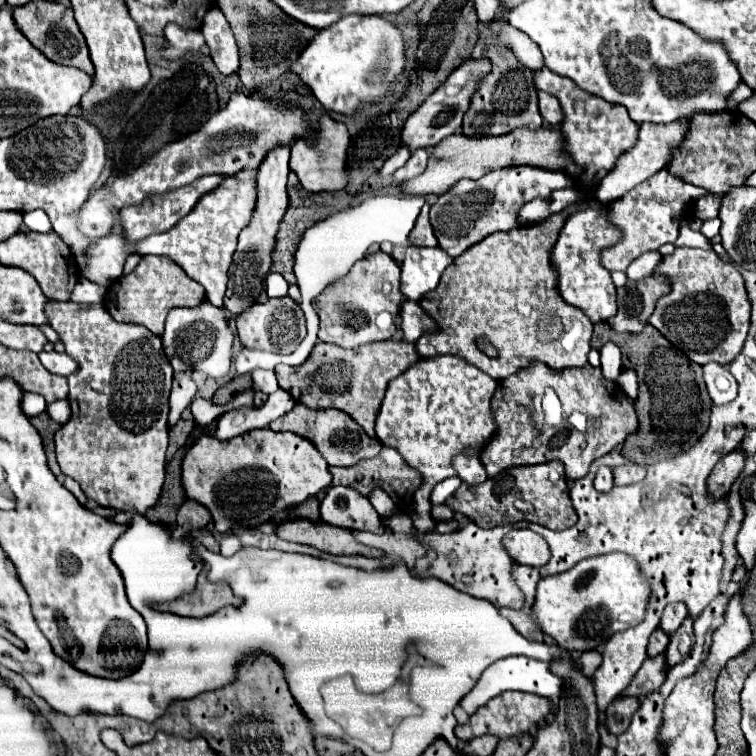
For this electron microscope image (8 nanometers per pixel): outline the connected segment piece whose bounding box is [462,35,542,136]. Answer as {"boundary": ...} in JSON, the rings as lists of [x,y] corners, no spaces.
{"boundary":[[[482,35],[479,41],[484,46],[485,57],[492,60],[492,72],[480,82],[480,88],[472,98],[470,110],[464,116],[462,132],[466,136],[502,136],[516,128],[530,128],[530,130],[540,128],[542,116],[538,112],[538,98],[532,72],[526,70],[522,64],[518,64],[516,58],[510,52],[506,52],[504,46],[490,48]]]}

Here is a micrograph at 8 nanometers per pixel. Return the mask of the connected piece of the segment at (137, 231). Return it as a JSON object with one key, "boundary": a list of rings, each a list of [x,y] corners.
{"boundary":[[[210,174],[210,176],[202,176],[196,182],[192,182],[190,186],[182,186],[178,190],[172,190],[168,194],[156,194],[150,196],[148,200],[144,200],[140,206],[128,206],[122,208],[120,216],[122,216],[122,228],[124,228],[124,236],[128,242],[132,240],[142,240],[150,234],[162,234],[170,228],[174,228],[198,202],[198,198],[202,198],[204,194],[212,192],[214,188],[218,188],[218,184],[222,184],[222,174]]]}

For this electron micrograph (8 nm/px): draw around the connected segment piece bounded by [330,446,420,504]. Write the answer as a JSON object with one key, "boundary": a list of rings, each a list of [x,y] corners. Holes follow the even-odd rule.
{"boundary":[[[382,446],[380,454],[374,458],[366,458],[360,460],[354,466],[346,466],[346,468],[330,468],[330,472],[334,474],[332,484],[342,484],[342,486],[352,486],[356,488],[360,494],[368,496],[376,486],[382,488],[396,504],[406,504],[406,498],[420,486],[420,474],[414,470],[406,470],[408,464],[402,460],[402,456],[398,456],[398,452],[394,448],[386,448]],[[356,476],[362,476],[362,480],[358,480]],[[410,492],[410,494],[408,494]]]}

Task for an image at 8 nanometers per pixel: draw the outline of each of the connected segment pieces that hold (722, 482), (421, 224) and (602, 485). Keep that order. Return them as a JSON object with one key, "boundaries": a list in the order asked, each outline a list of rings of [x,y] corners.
{"boundaries":[[[[734,450],[726,454],[716,466],[714,472],[710,472],[708,480],[708,492],[714,498],[724,498],[732,486],[732,482],[738,478],[738,474],[744,468],[744,452]]],[[[424,204],[424,208],[416,220],[416,226],[410,232],[410,244],[412,246],[432,246],[432,248],[438,246],[436,236],[434,236],[432,226],[430,226],[430,220],[428,220],[428,210],[430,210],[430,206]]],[[[600,466],[598,468],[596,478],[594,478],[594,486],[600,492],[608,492],[614,486],[614,482],[612,482],[612,470],[608,466]]]]}

